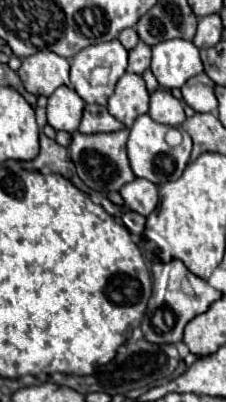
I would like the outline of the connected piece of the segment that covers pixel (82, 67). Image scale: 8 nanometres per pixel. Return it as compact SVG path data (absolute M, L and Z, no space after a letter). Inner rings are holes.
M119 40L93 44L89 48L83 48L77 56L71 58L71 84L87 104L105 106L107 98L113 94L119 76L125 70L127 70L127 50ZM97 66L109 68L109 82L105 88L95 88L89 82L91 70Z

